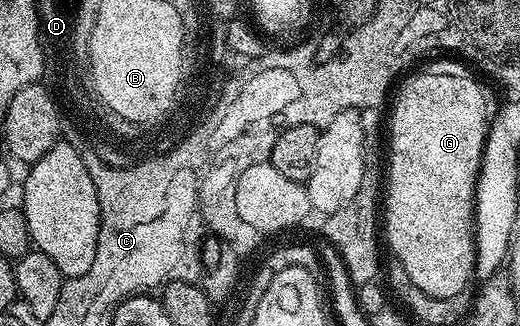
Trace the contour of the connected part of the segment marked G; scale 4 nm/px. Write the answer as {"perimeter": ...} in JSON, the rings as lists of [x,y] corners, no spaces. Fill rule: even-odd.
{"perimeter":[[[415,74],[403,87],[398,87],[394,95],[395,107],[391,110],[391,167],[385,170],[385,198],[387,194],[387,214],[385,210],[385,246],[392,250],[394,261],[403,265],[409,272],[409,280],[438,298],[456,298],[468,289],[475,272],[475,188],[478,184],[479,166],[482,164],[483,146],[486,143],[489,123],[487,98],[483,90],[467,74]]]}

